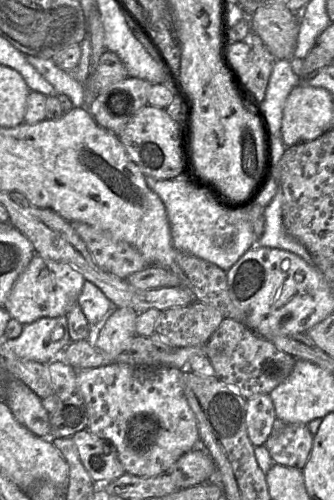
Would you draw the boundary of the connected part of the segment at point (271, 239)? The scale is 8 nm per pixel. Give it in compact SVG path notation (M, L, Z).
M280 186L270 203L263 209L264 232L253 247L269 247L292 252L312 264L312 257L306 247L290 236L282 220L283 193Z

